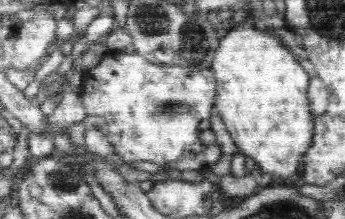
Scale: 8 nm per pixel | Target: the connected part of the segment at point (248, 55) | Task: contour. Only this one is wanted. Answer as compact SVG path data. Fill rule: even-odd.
M253 21L236 24L220 40L212 61L213 75L216 79L214 108L225 125L225 130L233 139L238 153L251 158L265 174L274 175L279 180L293 178L302 170L301 160L312 146L315 132L314 114L309 108L307 94L311 82L309 74L303 70L297 56L278 38L272 36L264 27Z

